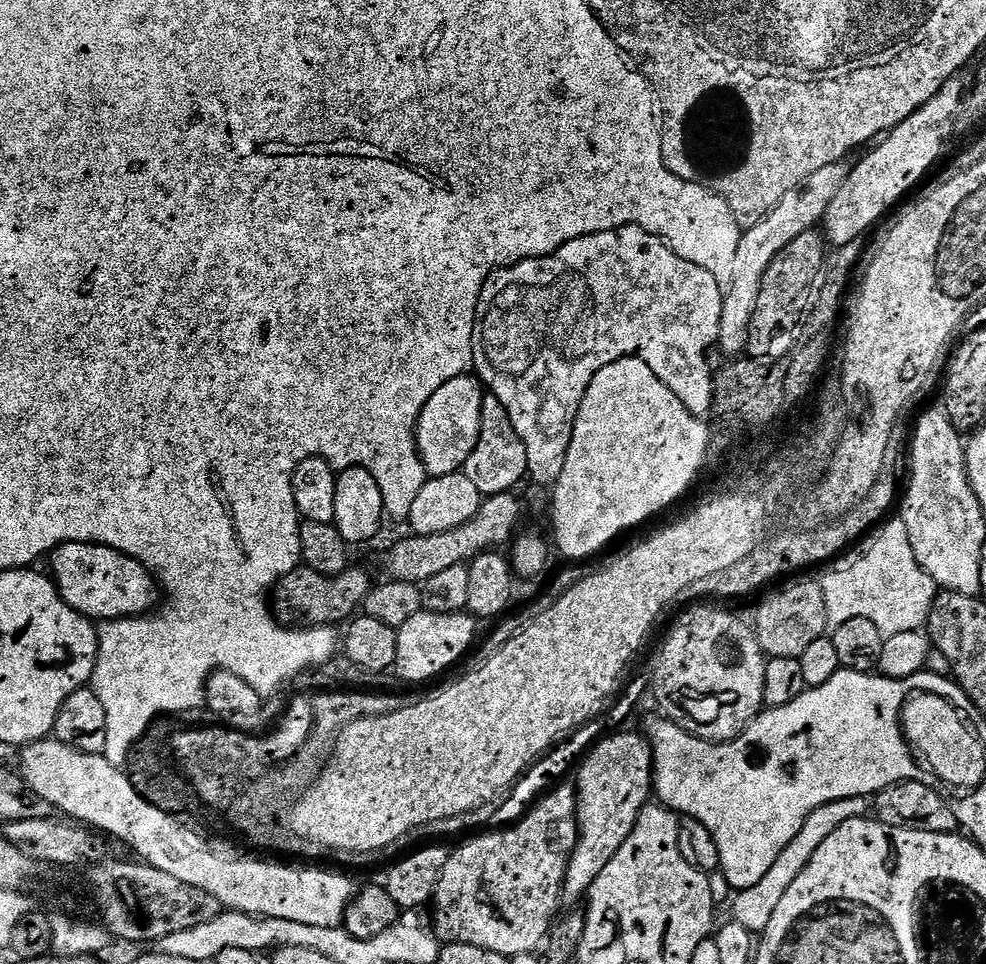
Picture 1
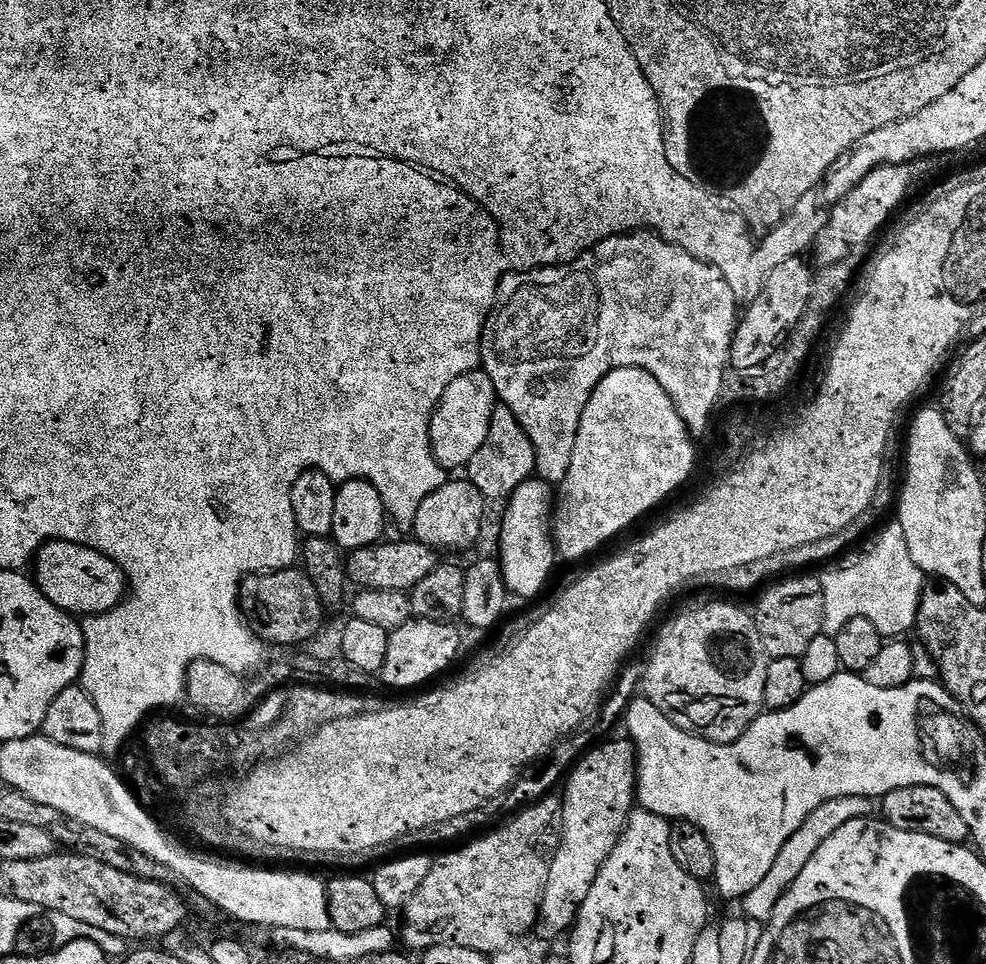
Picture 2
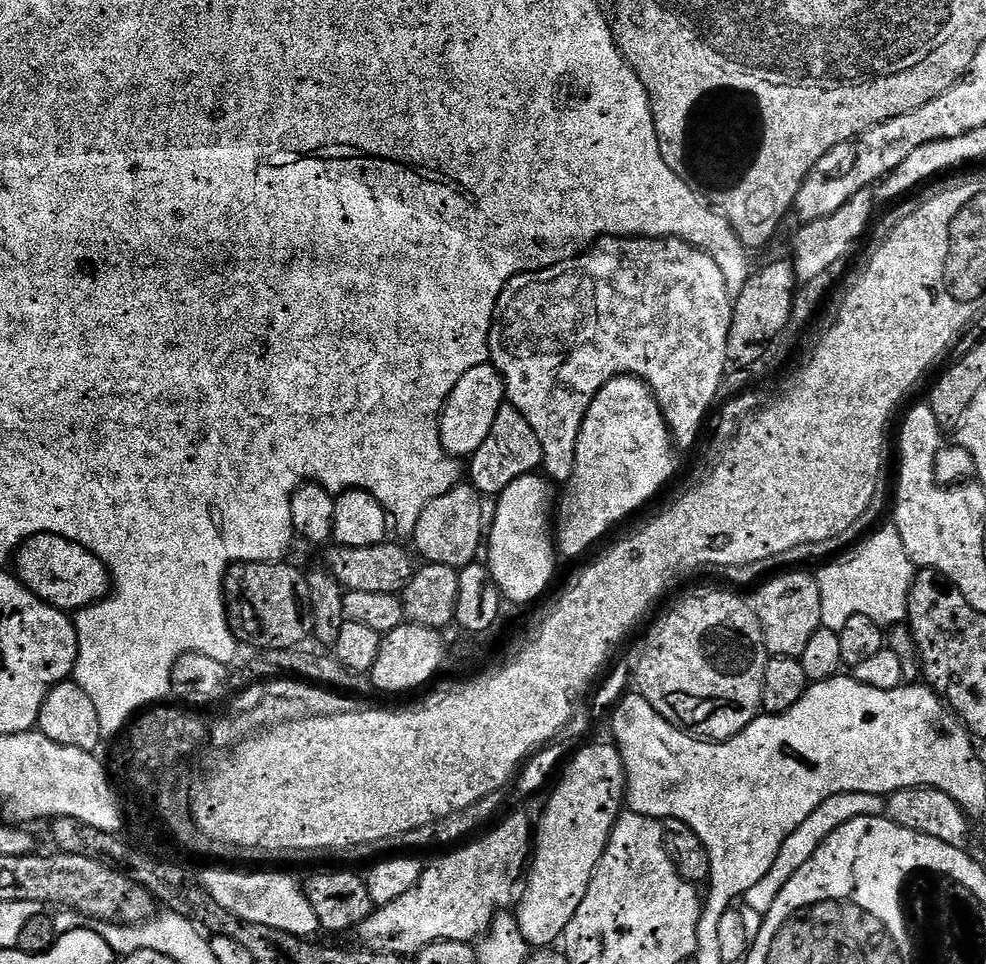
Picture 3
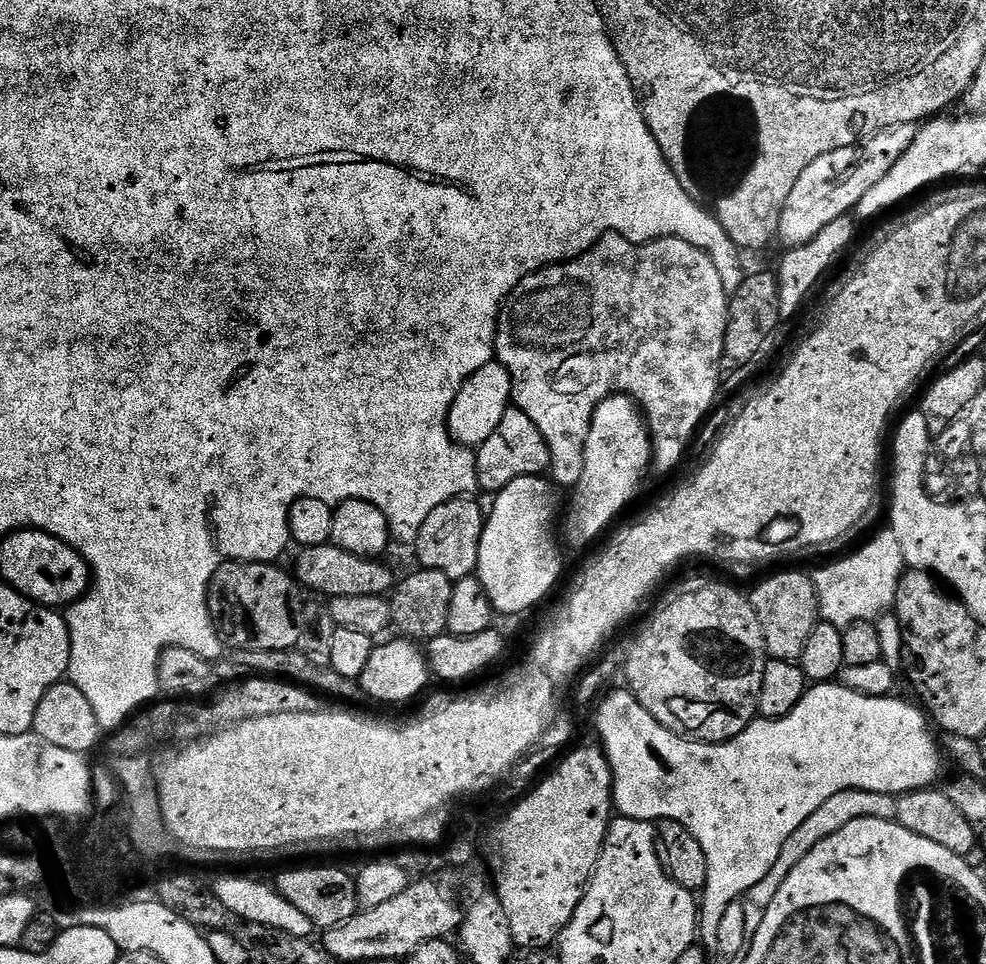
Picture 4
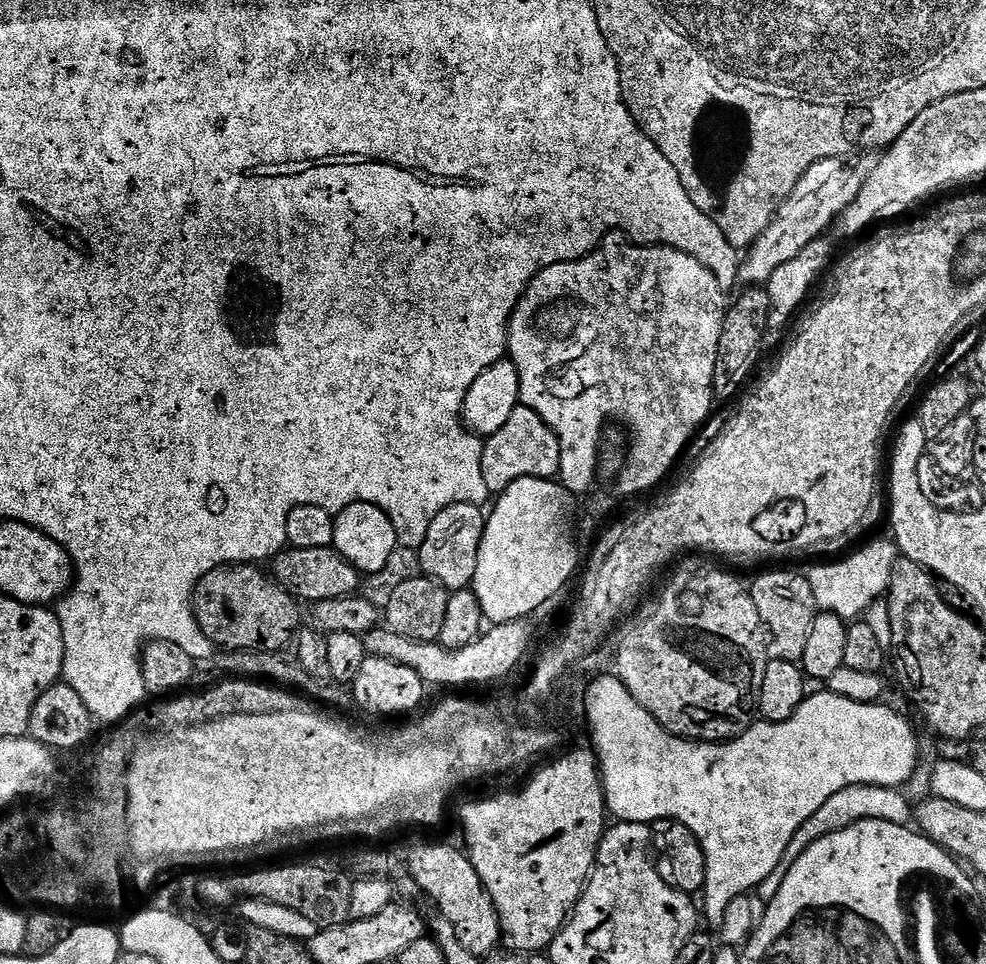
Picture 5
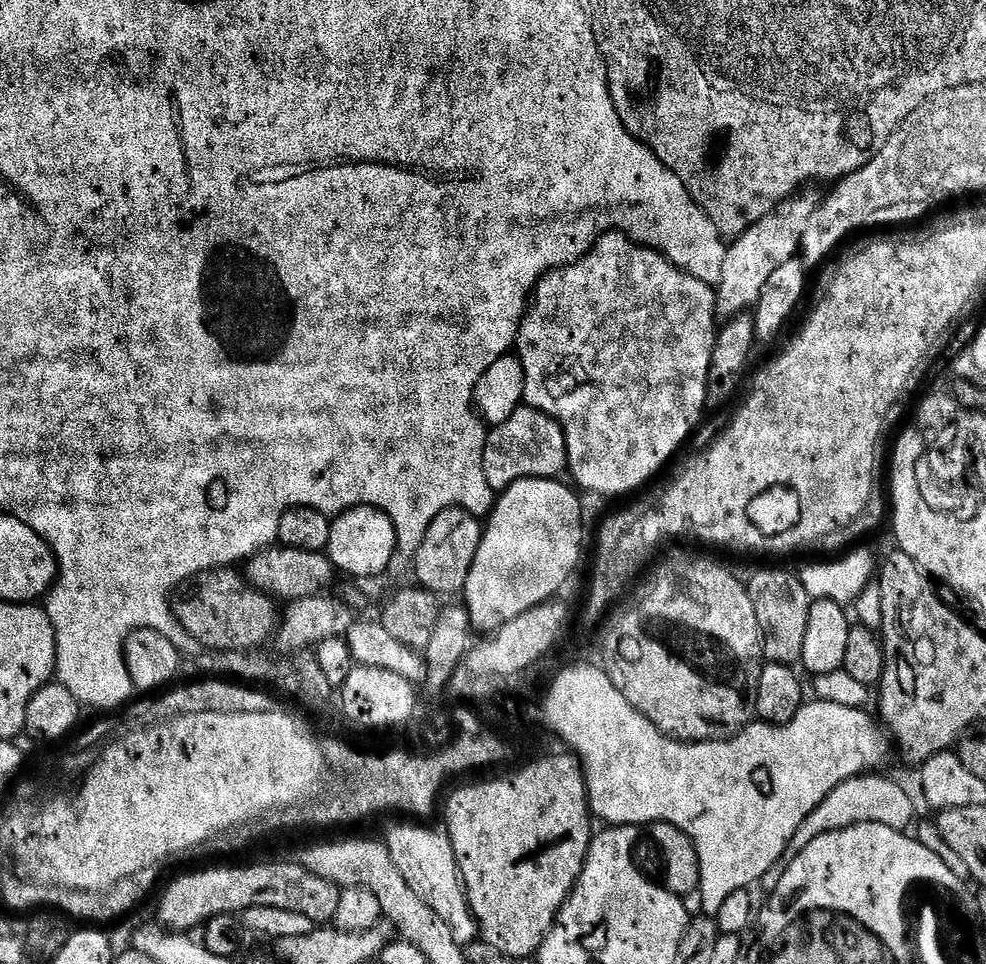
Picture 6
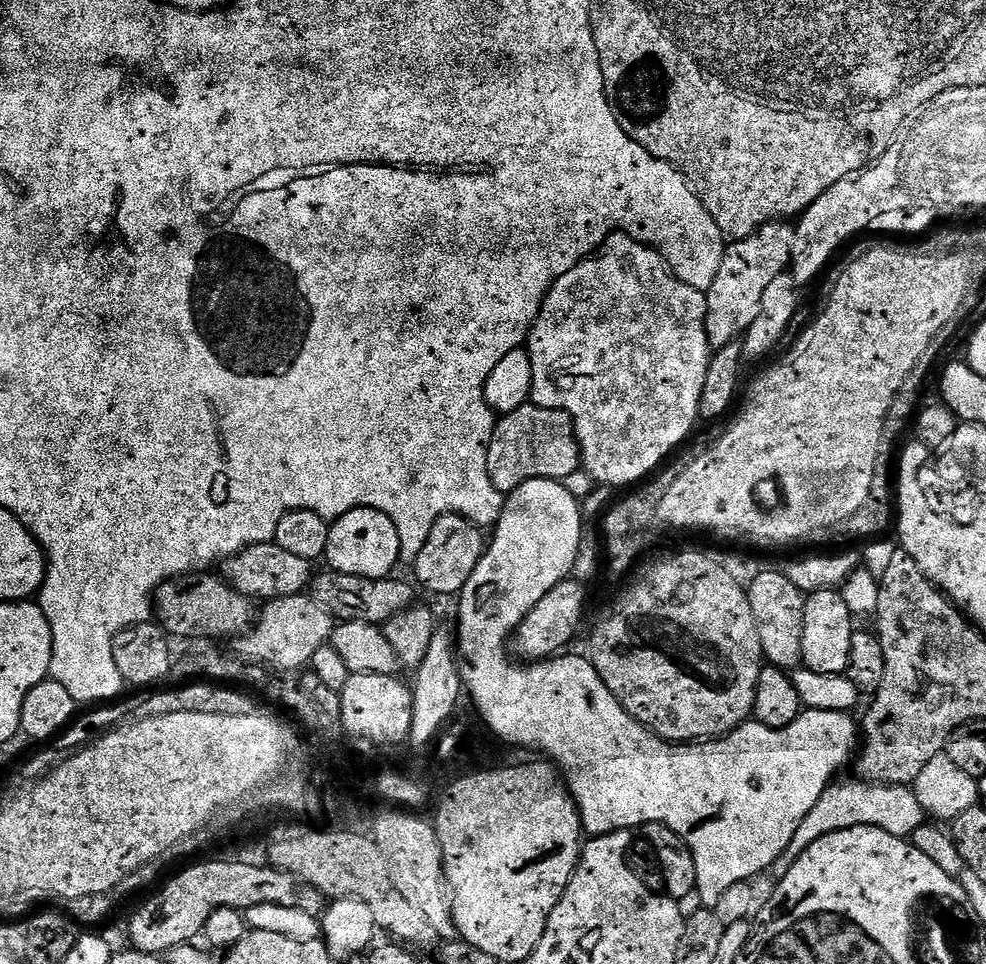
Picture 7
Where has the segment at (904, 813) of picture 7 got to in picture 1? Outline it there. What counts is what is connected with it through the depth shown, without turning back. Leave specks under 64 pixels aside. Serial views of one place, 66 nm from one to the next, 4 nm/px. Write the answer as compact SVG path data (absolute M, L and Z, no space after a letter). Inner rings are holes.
M866 796L842 798L834 802L826 802L826 806L818 806L818 810L811 812L806 822L802 822L802 830L798 830L798 835L791 840L790 846L786 846L786 850L782 850L782 854L774 858L774 866L770 866L770 871L755 886L739 889L733 895L736 897L732 900L731 919L746 926L746 930L750 930L753 934L763 934L766 926L770 926L770 918L774 915L778 902L782 902L786 890L790 890L794 878L798 878L798 874L806 870L810 858L814 858L814 854L818 851L818 846L822 846L822 842L826 842L826 838L830 838L830 834L834 834L834 830L838 830L842 822L867 817L869 812L870 800Z

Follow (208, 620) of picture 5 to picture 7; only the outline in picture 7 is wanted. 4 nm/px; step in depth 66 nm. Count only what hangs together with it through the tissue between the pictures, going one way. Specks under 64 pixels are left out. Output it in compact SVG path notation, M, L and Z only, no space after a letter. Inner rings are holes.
M201 570L195 574L186 576L175 576L173 580L168 580L165 584L156 589L154 597L154 616L161 628L168 633L169 637L185 636L188 640L208 640L204 642L220 642L224 640L243 636L254 624L253 601L248 599L238 590L233 588L219 575L207 576L207 571Z

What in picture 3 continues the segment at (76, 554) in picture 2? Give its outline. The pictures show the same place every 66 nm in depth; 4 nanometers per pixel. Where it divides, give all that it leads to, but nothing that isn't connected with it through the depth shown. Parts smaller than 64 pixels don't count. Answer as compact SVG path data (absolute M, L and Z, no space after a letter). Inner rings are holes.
M40 532L20 545L14 556L15 575L42 602L62 611L75 614L81 608L98 604L112 591L112 578L106 566L86 546L62 538L58 534Z

